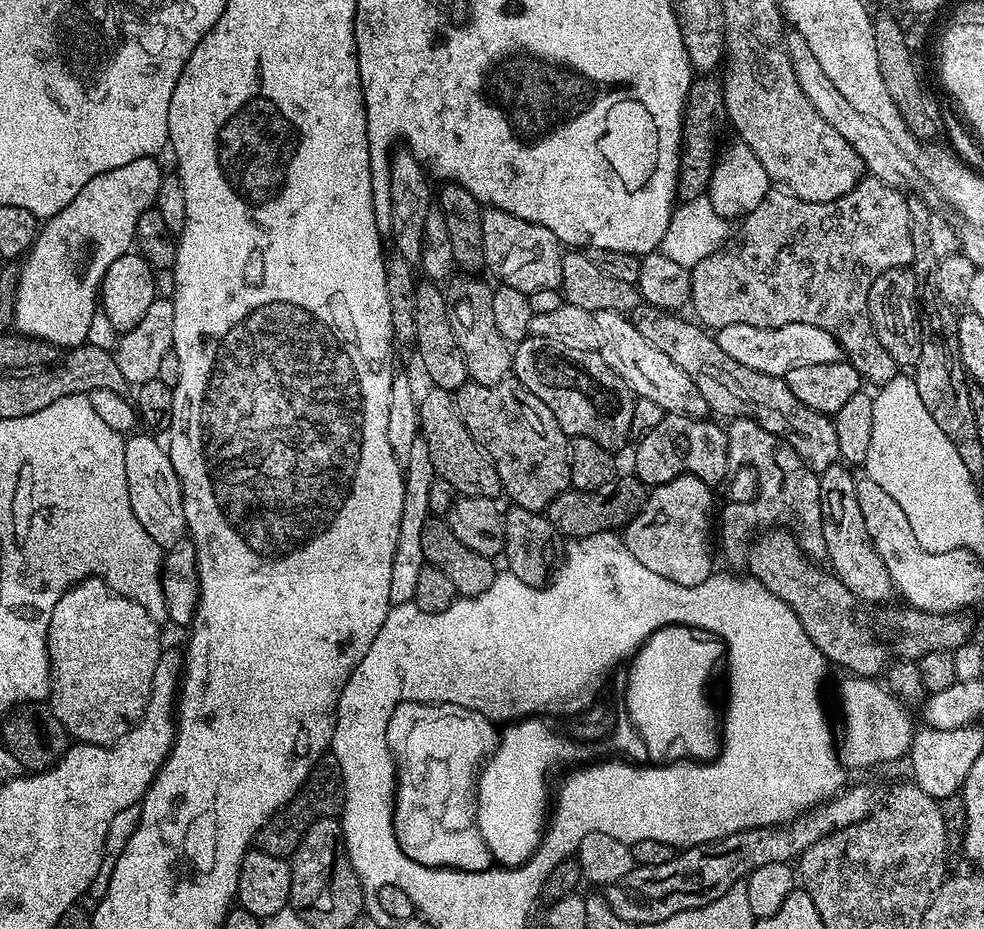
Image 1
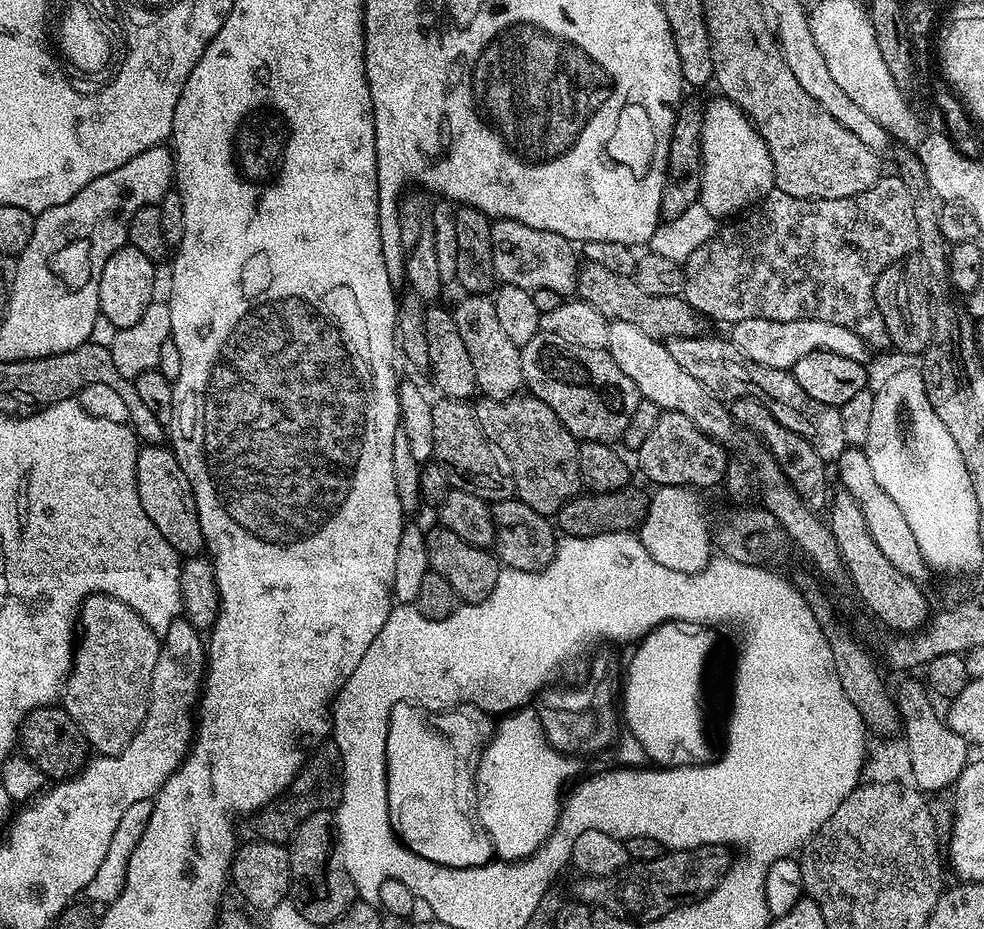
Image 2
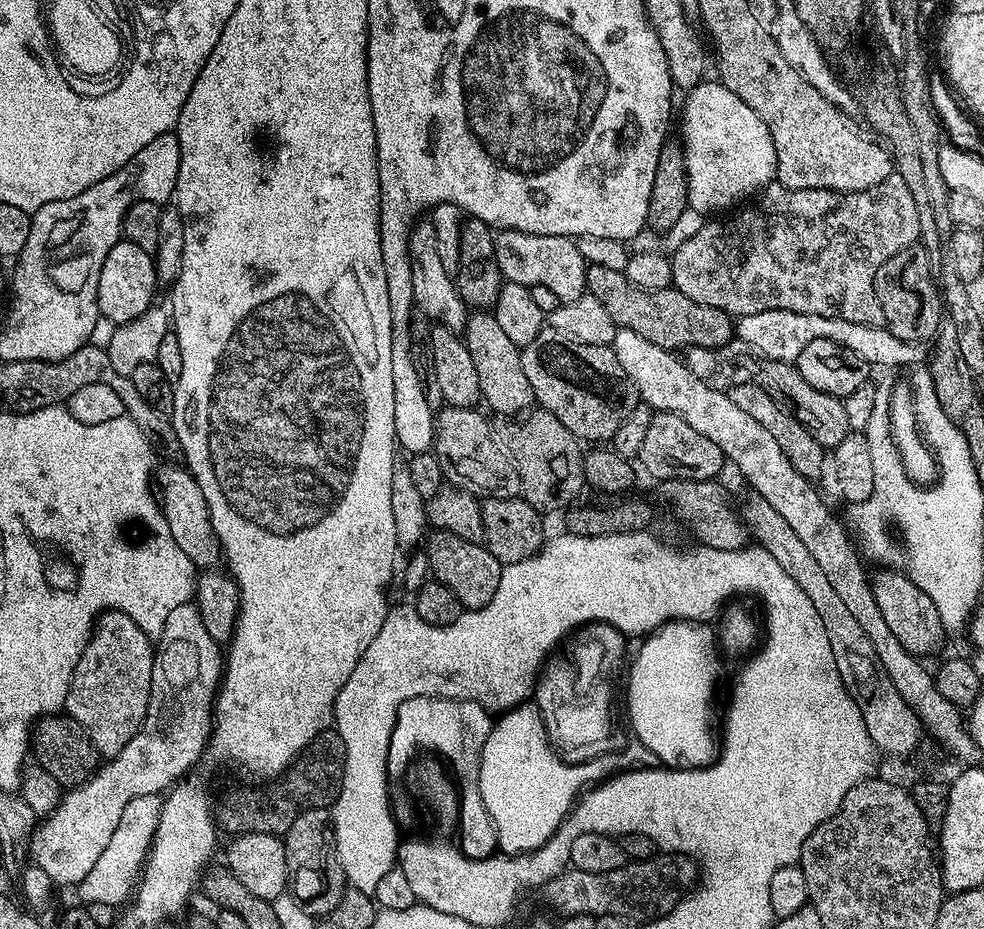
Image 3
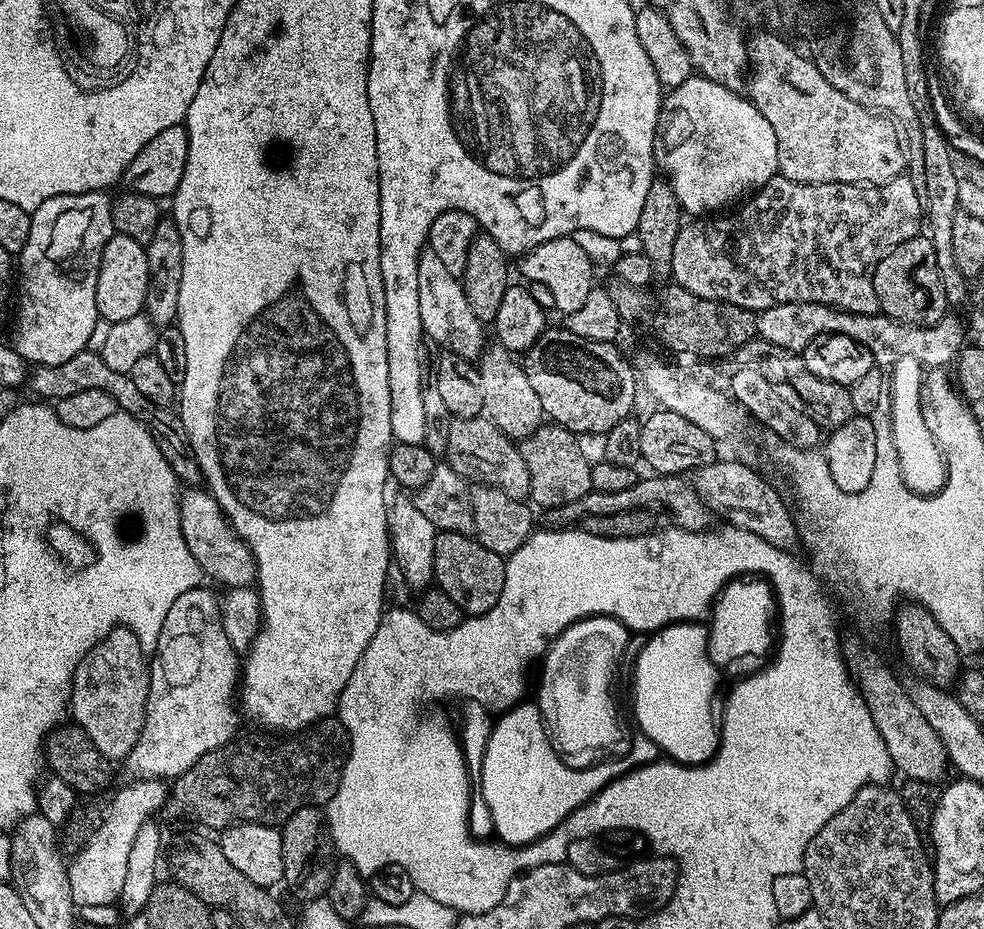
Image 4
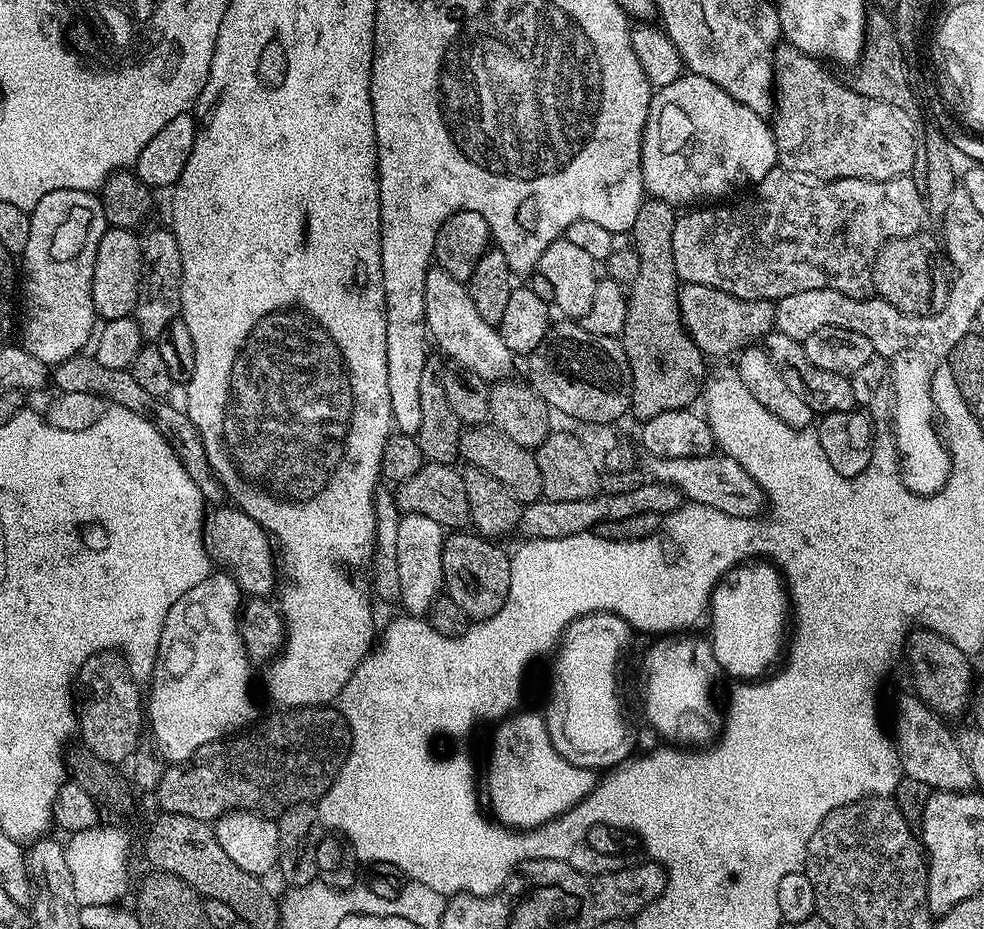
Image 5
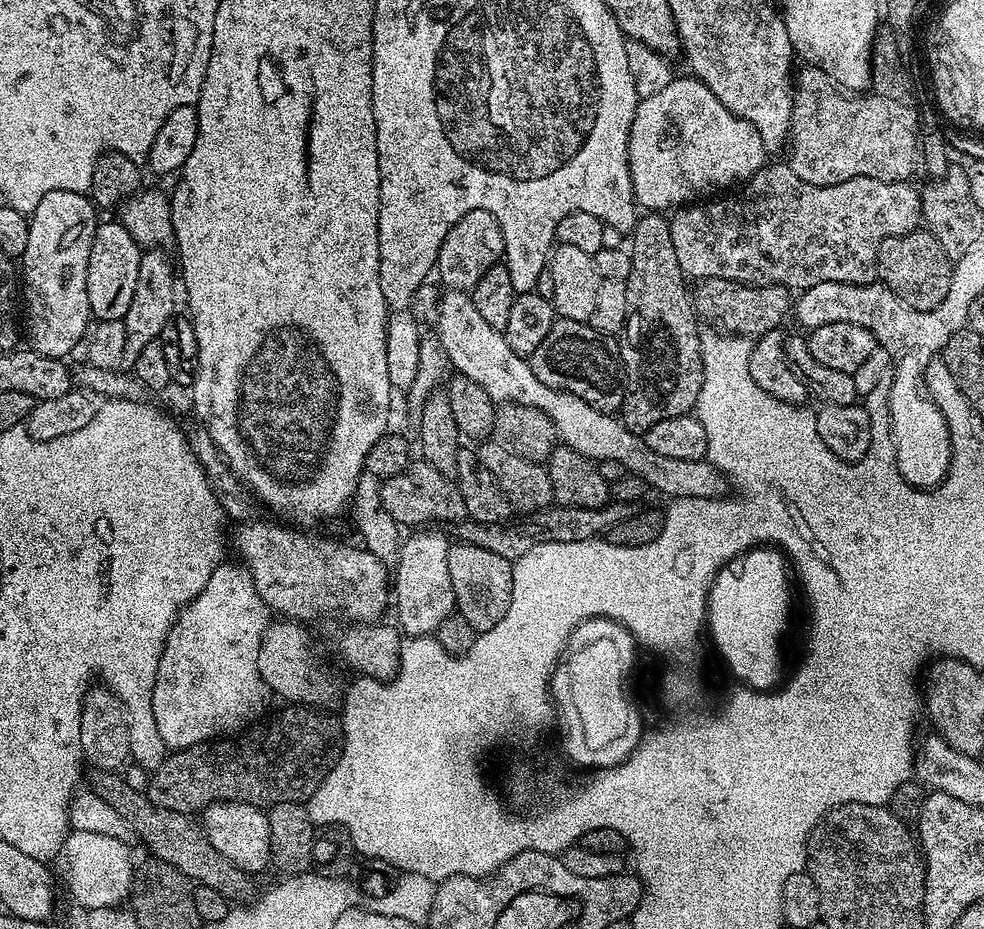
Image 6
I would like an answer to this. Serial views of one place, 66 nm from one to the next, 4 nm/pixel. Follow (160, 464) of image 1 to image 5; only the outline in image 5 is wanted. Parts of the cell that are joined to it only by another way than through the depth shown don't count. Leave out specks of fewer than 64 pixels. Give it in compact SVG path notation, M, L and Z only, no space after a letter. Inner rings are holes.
M228 504L209 507L204 515L203 544L209 559L232 575L241 593L247 597L266 598L275 591L276 554L273 541L262 525L244 511Z

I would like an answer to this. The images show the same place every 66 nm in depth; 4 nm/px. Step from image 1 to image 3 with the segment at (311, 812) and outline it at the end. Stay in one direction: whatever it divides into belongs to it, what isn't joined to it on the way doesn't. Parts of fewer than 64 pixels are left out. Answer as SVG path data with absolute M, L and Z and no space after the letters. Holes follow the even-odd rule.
M335 730L318 734L318 738L311 740L305 746L304 751L297 756L295 762L284 771L284 775L275 777L263 786L252 786L256 788L236 788L233 792L226 793L221 800L218 800L214 808L217 825L223 831L225 828L226 831L232 832L231 834L257 832L258 834L274 834L283 837L303 811L314 810L315 808L331 809L335 805L342 790L347 753L346 742L342 742L342 738Z

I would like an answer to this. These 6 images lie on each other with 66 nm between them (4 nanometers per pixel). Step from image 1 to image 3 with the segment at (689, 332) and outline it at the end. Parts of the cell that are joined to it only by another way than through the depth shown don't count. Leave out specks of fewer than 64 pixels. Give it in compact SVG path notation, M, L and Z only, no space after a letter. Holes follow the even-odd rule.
M733 338L717 348L689 348L686 352L686 363L690 371L702 378L702 382L715 388L731 390L739 384L754 383L771 392L773 396L783 398L794 409L794 415L800 424L810 430L812 437L825 450L836 448L838 442L848 436L850 429L843 399L834 394L826 394L822 390L814 390L814 386L810 386L810 382L802 378L795 363L758 358L755 352L748 349L746 342L739 338Z

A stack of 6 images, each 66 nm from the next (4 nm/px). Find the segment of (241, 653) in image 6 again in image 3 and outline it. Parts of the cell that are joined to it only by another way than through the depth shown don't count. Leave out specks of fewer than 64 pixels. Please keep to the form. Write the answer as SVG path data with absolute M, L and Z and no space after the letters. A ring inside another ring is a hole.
M189 602L170 610L170 618L166 618L166 626L154 644L150 702L138 734L134 734L127 746L117 756L111 757L87 782L65 791L60 797L60 805L49 816L43 817L42 823L32 834L31 859L35 867L41 868L52 879L53 885L79 886L82 878L94 870L94 862L98 862L102 850L106 850L118 826L118 818L122 818L122 810L126 810L126 802L140 798L142 794L167 793L177 781L195 769L192 767L196 763L201 763L208 738L212 734L216 694L224 678L225 659L221 645L206 630L202 614L195 603Z

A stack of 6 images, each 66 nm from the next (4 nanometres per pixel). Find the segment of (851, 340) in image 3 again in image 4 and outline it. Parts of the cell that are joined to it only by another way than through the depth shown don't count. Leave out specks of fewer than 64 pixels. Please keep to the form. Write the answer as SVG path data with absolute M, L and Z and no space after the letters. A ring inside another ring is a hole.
M790 302L765 308L759 313L756 316L756 336L764 339L765 345L803 353L804 347L818 334L846 334L846 338L854 338L854 342L870 349L877 365L890 366L898 362L898 358L918 358L918 362L929 369L944 368L955 361L966 344L964 324L952 315L956 314L945 314L937 324L913 326L900 324L883 314L867 316L829 308L826 304Z

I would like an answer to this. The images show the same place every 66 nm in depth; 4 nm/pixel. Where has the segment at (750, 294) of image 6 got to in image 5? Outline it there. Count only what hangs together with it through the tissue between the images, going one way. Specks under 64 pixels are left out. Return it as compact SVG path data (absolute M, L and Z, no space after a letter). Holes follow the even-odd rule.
M707 284L680 285L680 321L701 352L712 356L724 356L731 348L743 349L751 340L763 341L776 327L776 305L771 300L747 300L733 296L722 288L709 288Z

